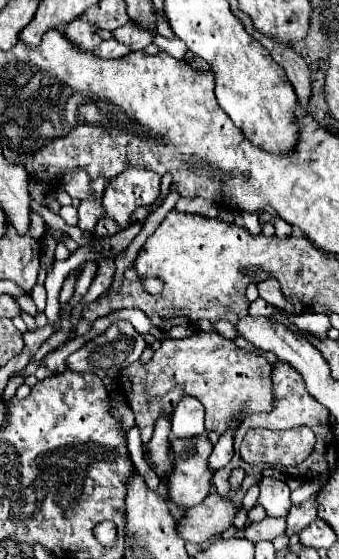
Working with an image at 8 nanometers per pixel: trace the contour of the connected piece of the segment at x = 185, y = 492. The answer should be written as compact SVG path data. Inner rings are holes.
M205 434L195 440L171 440L173 470L167 478L167 500L191 508L209 496L213 474L207 472L207 458L211 448Z

